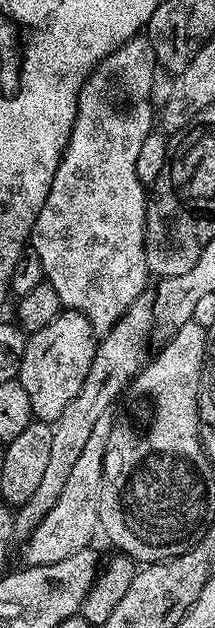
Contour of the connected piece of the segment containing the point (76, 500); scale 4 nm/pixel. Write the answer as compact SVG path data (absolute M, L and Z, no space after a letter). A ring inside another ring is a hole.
M102 416L95 425L93 434L90 435L86 448L82 451L82 455L75 461L74 467L70 470L70 479L66 479L66 487L62 490L62 495L58 495L58 501L54 503L54 507L50 507L50 511L42 519L42 523L38 523L38 527L34 527L34 531L28 534L24 545L24 561L25 566L30 565L49 565L50 563L58 563L62 559L66 559L70 555L74 555L82 549L87 549L93 544L92 536L98 533L100 523L100 484L102 483L102 459L105 458L106 442L110 437L113 420L109 416Z

